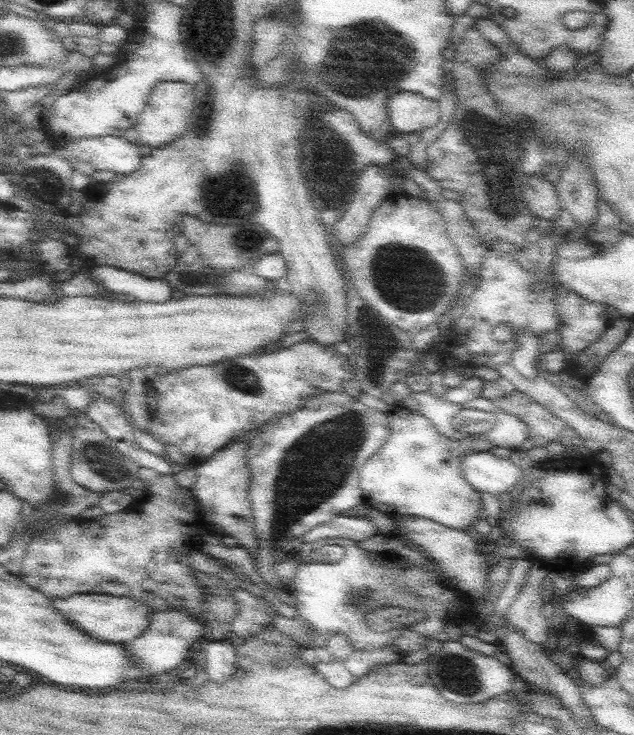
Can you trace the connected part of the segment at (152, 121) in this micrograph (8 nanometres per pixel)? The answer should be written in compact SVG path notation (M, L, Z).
M166 81L157 84L133 126L139 132L140 143L157 149L180 138L189 125L194 103L194 86L190 86L187 82Z

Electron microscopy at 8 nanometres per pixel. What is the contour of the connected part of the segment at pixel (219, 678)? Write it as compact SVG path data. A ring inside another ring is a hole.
M212 640L208 642L205 654L205 668L212 682L222 684L234 676L237 669L236 646Z

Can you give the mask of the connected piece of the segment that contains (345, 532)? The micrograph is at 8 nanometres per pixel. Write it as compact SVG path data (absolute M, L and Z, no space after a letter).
M340 515L334 520L316 526L302 536L304 543L311 543L318 539L333 540L341 537L350 540L368 540L372 536L379 534L376 523L370 518L360 518Z

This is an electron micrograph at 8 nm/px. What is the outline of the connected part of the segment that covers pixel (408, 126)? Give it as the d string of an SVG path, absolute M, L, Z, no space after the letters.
M402 92L387 98L387 112L399 134L426 130L438 124L441 115L438 101L414 92Z

